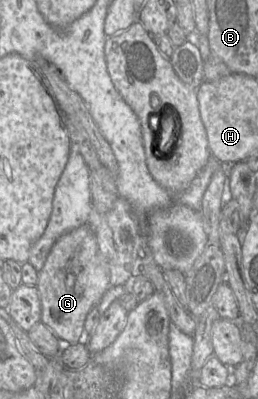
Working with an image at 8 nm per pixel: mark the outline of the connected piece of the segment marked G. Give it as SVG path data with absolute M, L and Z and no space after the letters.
M85 223L58 238L38 272L37 289L41 299L41 321L64 345L77 342L86 344L86 316L109 286L111 285L108 262L99 250L93 230Z

